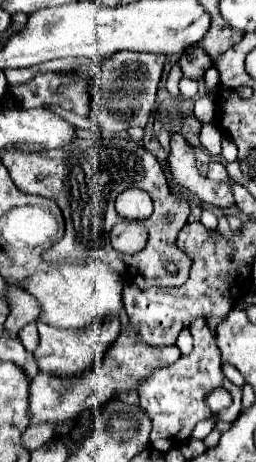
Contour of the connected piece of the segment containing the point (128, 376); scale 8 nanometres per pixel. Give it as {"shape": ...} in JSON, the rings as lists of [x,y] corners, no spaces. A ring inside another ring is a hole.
{"shape":[[[132,328],[124,330],[116,338],[114,346],[106,350],[102,362],[96,362],[90,370],[78,374],[78,376],[56,376],[40,372],[30,382],[30,414],[32,424],[40,422],[64,422],[76,418],[80,412],[88,408],[98,408],[104,402],[108,402],[116,390],[132,390],[136,388],[150,370],[156,370],[158,366],[168,366],[180,358],[180,350],[176,346],[150,346],[142,338],[136,336]]]}

